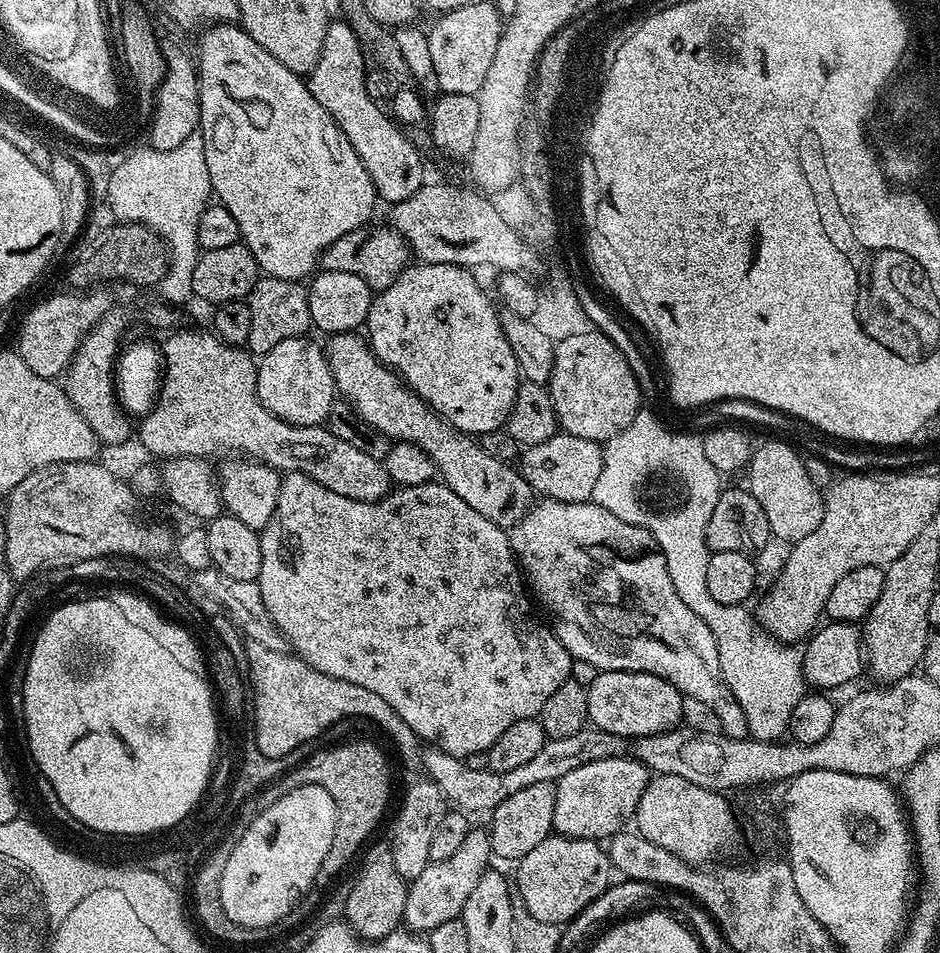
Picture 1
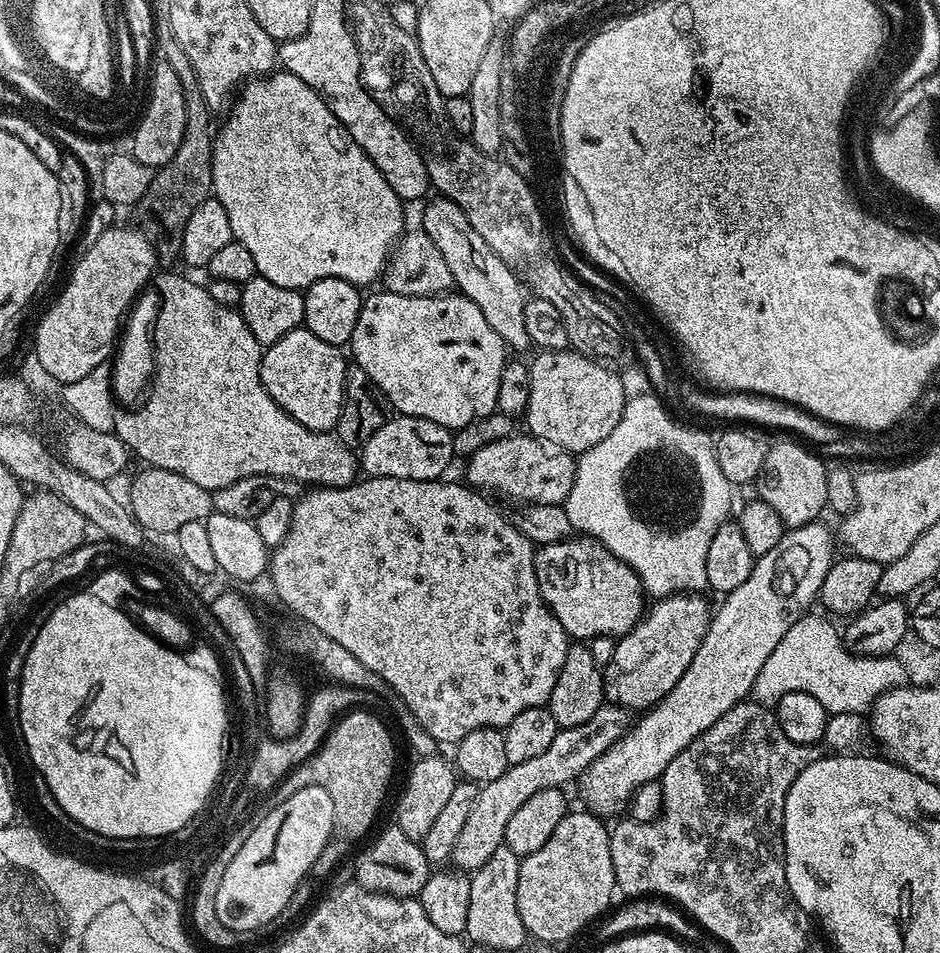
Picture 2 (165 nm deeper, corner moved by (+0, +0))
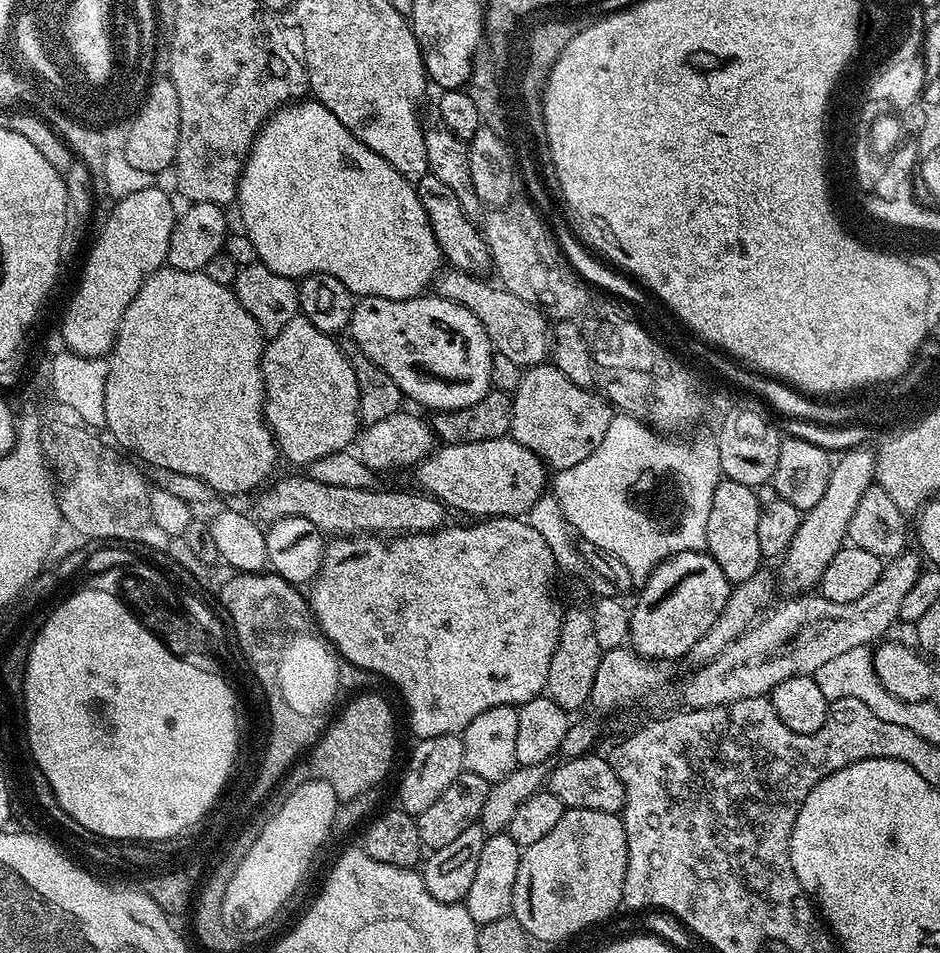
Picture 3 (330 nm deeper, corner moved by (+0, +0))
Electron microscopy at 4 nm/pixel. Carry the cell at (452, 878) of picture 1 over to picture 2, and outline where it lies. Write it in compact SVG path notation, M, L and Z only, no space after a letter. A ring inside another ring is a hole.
M606 702L598 710L598 714L590 718L590 722L582 722L582 726L559 729L554 742L550 742L549 748L542 754L529 758L527 762L509 764L502 774L498 774L498 778L481 783L478 787L478 799L470 810L458 843L454 845L451 863L469 874L480 868L486 858L492 857L494 850L504 847L506 822L510 822L510 817L521 808L522 802L526 802L530 794L538 794L538 790L564 788L571 780L572 783L579 781L581 774L594 761L602 758L606 750L613 748L628 733L628 716L629 709Z

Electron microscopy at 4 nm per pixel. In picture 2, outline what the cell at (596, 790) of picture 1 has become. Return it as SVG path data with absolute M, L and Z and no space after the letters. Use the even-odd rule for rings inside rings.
M824 522L815 524L807 524L801 528L794 528L785 531L784 537L778 542L778 546L774 546L774 550L770 550L770 554L762 554L755 557L752 569L750 570L750 578L746 578L746 582L742 582L742 586L738 586L738 590L727 593L723 597L724 600L720 604L720 609L711 613L708 629L702 638L702 646L698 646L698 654L694 654L694 662L690 662L690 666L686 666L686 674L682 674L682 678L678 678L678 686L674 686L674 690L670 690L670 694L666 694L666 698L662 698L655 708L649 708L643 713L644 716L640 721L633 723L628 729L628 733L615 744L610 750L606 750L606 754L602 754L602 758L598 758L593 764L581 774L578 781L580 787L580 796L584 799L583 807L592 815L601 818L609 818L608 816L619 817L620 811L629 807L632 796L638 791L643 784L651 780L659 780L660 776L666 770L666 766L670 766L670 762L680 753L683 748L690 746L690 742L694 742L694 738L698 738L710 726L714 726L714 722L718 722L718 718L722 718L722 714L726 714L726 710L730 710L735 704L741 703L749 699L754 682L758 678L758 674L762 670L762 666L766 666L766 658L770 658L770 654L774 654L774 646L778 646L778 642L782 642L782 638L786 638L786 630L790 630L790 626L794 626L794 622L798 622L803 616L809 615L808 608L813 603L817 603L820 591L822 590L822 582L826 578L826 574L830 570L830 566L834 562L832 556L832 536L834 540L834 532L824 525Z

